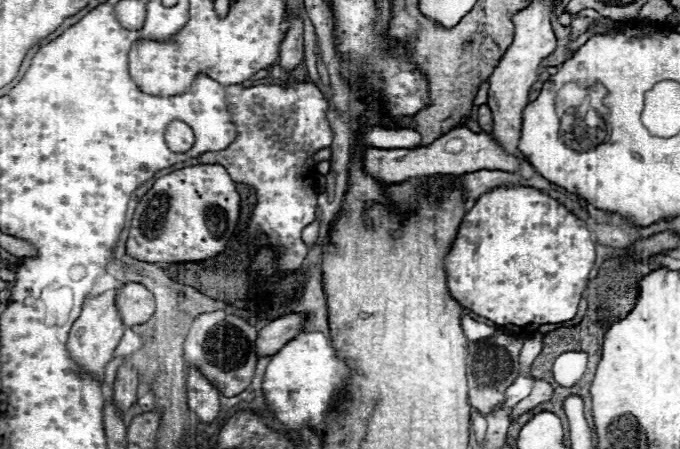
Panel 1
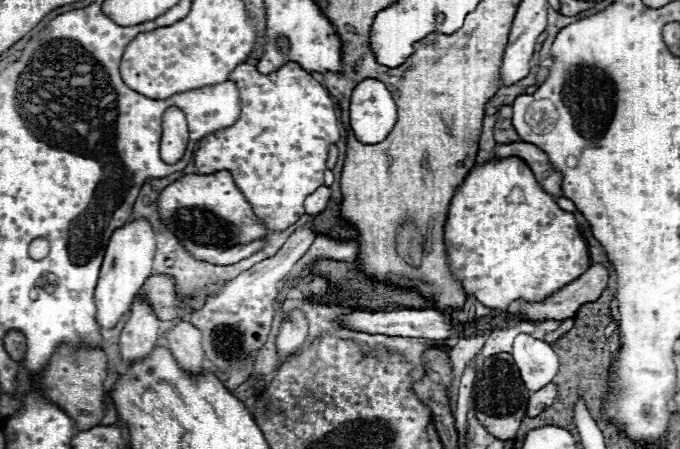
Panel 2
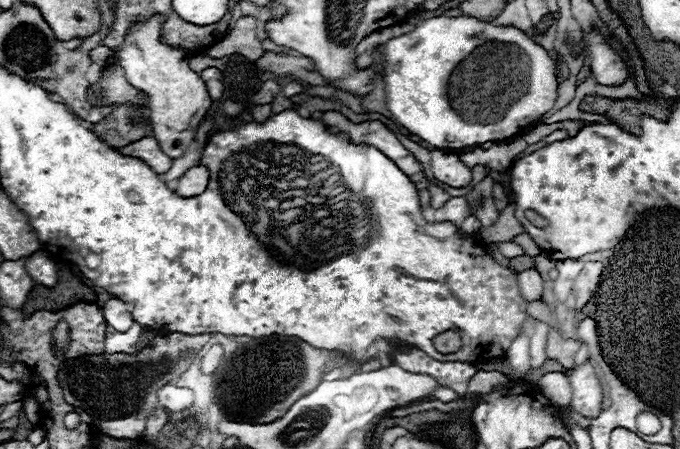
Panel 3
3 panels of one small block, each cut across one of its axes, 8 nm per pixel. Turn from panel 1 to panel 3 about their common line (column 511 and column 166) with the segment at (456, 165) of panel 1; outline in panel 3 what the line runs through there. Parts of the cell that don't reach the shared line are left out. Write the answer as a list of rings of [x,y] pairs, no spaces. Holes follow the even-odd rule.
[[[142,138],[142,140],[134,142],[134,144],[128,144],[126,148],[120,148],[118,152],[124,154],[124,156],[132,156],[132,158],[144,160],[156,174],[164,174],[172,166],[172,158],[168,158],[162,152],[162,148],[160,148],[156,138]]]

